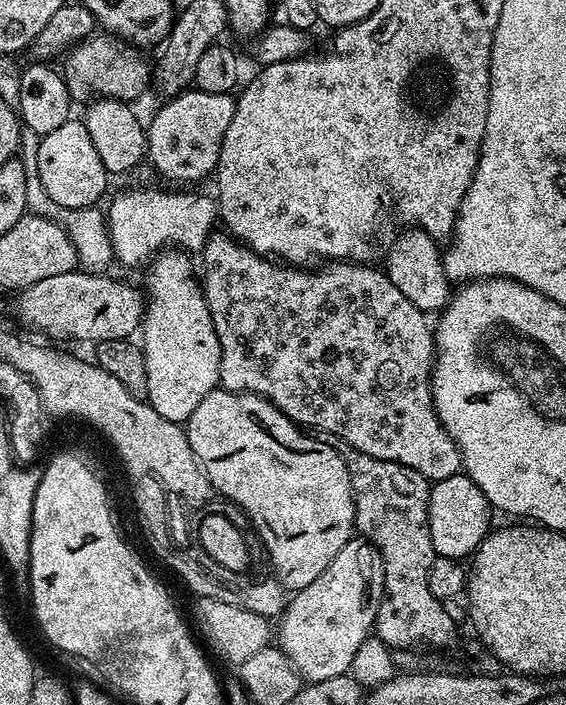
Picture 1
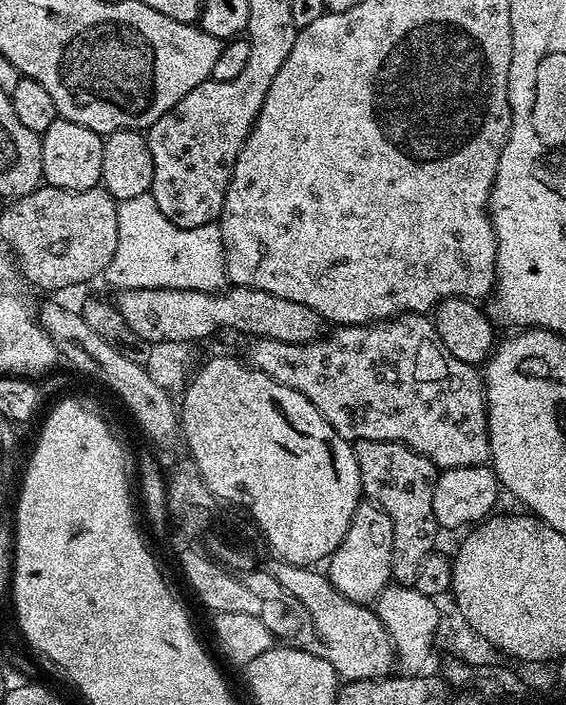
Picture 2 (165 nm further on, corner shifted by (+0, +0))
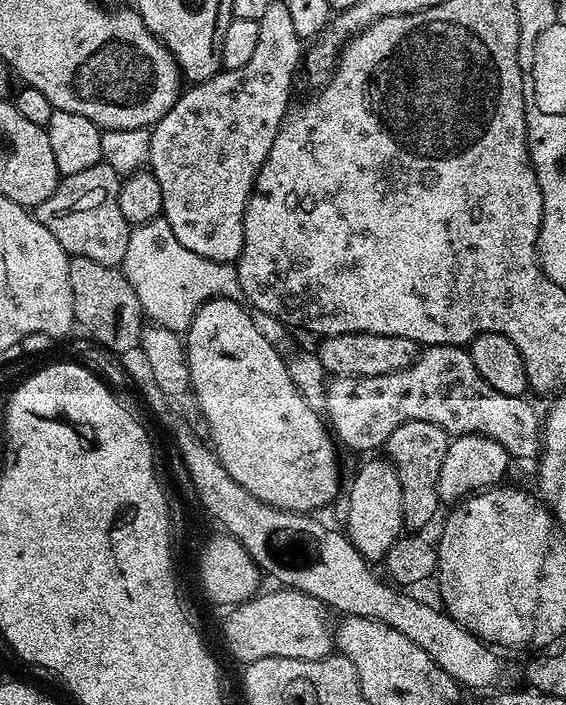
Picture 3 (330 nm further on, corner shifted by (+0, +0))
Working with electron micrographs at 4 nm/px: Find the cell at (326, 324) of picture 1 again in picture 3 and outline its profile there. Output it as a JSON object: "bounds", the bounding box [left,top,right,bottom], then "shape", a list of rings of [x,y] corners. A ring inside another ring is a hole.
{"bounds":[323,344,542,461],"shape":[[[433,344],[425,347],[423,351],[417,355],[416,360],[410,366],[406,366],[402,370],[398,370],[392,374],[382,374],[381,376],[333,376],[327,381],[324,389],[323,407],[328,407],[328,416],[326,412],[326,420],[330,425],[331,431],[334,433],[335,439],[341,445],[344,444],[348,448],[353,448],[356,452],[368,452],[364,454],[372,454],[377,450],[383,449],[384,444],[390,438],[390,434],[394,434],[394,430],[398,430],[398,426],[402,426],[411,420],[418,422],[434,422],[434,426],[442,426],[442,430],[448,432],[449,437],[465,436],[466,434],[478,434],[479,436],[489,436],[494,438],[502,446],[502,450],[508,452],[509,457],[513,461],[528,460],[539,457],[542,452],[542,416],[532,409],[532,404],[528,398],[524,396],[507,396],[506,394],[498,394],[498,390],[494,390],[494,386],[490,386],[490,382],[486,382],[482,378],[482,374],[478,374],[478,370],[474,370],[474,362],[470,358],[470,354],[463,347],[455,344]]]}

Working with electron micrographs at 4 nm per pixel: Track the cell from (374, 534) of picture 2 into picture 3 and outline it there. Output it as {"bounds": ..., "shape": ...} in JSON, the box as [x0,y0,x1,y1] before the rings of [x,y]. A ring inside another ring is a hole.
{"bounds":[346,458,404,562],"shape":[[[368,458],[364,465],[356,472],[356,477],[352,480],[352,485],[347,485],[346,496],[348,492],[348,528],[346,527],[346,535],[348,541],[357,548],[360,553],[363,554],[364,559],[369,562],[383,561],[384,555],[390,550],[390,546],[394,546],[394,542],[399,540],[402,535],[402,529],[404,528],[404,519],[402,518],[402,482],[398,482],[398,474],[396,473],[396,467],[389,462],[386,458],[380,458],[380,460],[372,460],[376,458]]]}

